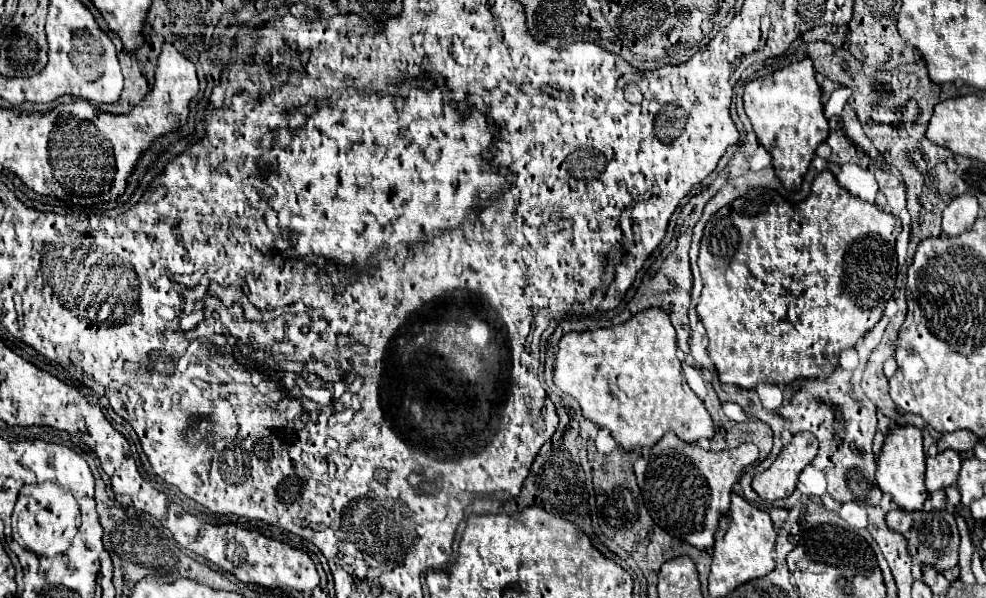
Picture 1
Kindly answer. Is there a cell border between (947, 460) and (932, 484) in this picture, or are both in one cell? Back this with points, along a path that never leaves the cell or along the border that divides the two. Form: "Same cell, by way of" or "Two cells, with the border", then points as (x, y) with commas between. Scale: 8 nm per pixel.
Same cell, by way of (938, 472)

